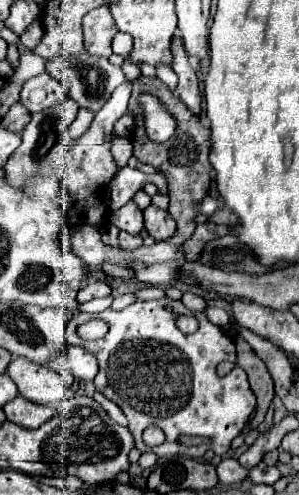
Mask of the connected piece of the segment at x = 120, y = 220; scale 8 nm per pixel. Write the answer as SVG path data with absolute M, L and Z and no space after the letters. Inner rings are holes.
M129 199L127 205L123 205L119 211L113 211L109 215L109 221L131 235L139 235L139 231L143 229L143 213L133 199Z

